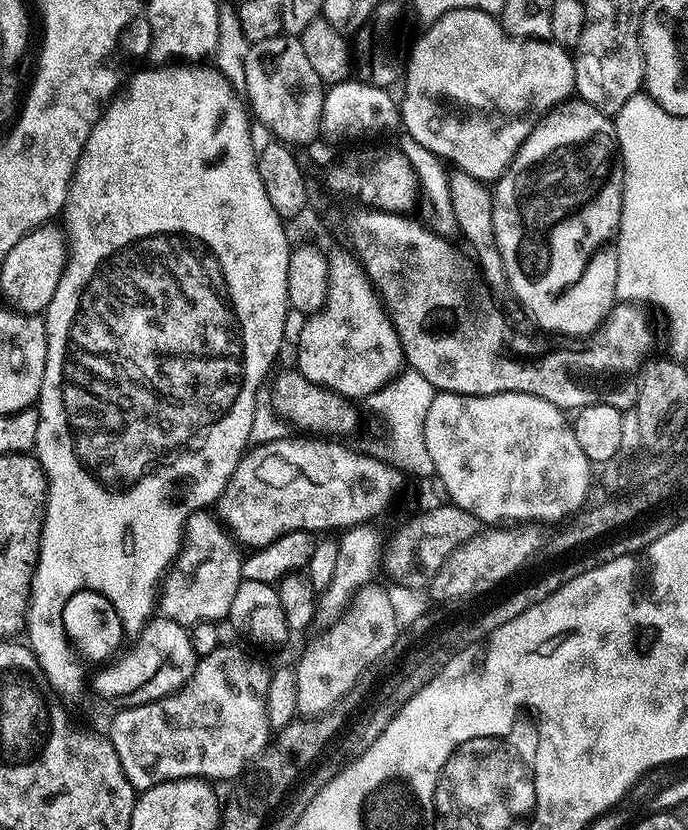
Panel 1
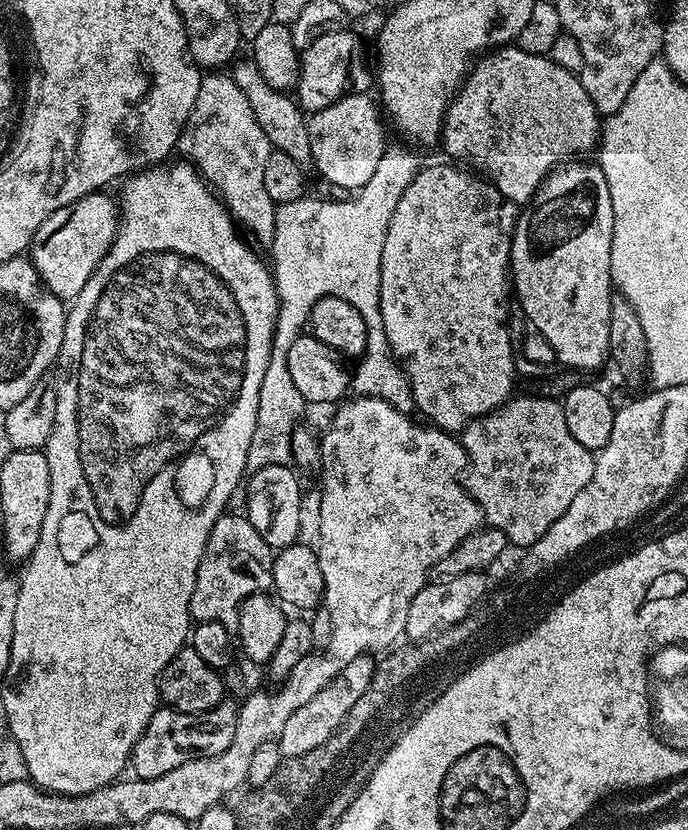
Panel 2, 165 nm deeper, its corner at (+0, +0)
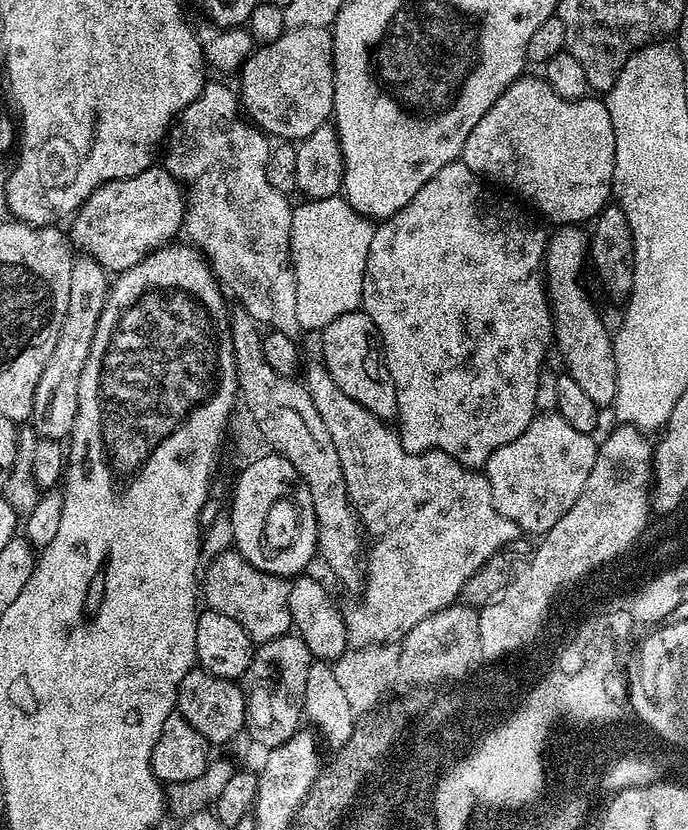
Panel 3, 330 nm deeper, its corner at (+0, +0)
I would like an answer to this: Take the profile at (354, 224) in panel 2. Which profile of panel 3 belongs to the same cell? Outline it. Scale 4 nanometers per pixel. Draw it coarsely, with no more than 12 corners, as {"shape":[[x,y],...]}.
{"shape":[[341,195],[293,209],[297,325],[363,300],[373,223]]}

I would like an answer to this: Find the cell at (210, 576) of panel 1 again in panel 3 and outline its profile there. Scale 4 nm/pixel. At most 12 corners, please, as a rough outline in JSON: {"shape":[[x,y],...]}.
{"shape":[[235,550],[202,572],[202,600],[259,646],[289,635],[289,581]]}

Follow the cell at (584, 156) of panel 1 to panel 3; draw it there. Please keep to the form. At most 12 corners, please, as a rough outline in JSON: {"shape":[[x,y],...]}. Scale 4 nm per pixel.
{"shape":[[560,226],[544,275],[555,351],[599,406],[615,405],[613,333],[580,279],[590,236]]}

